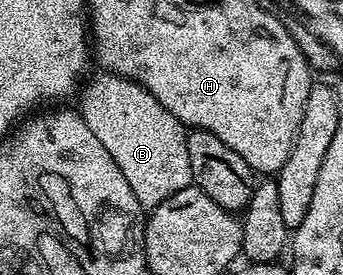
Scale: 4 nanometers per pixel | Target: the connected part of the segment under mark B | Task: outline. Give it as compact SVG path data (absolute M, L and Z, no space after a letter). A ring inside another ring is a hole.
M117 76L117 126L105 130L105 120L89 120L89 132L101 140L105 152L113 156L113 164L121 168L121 176L133 188L133 196L145 208L161 204L167 197L192 185L189 148L187 147L188 127L173 116L141 84Z

